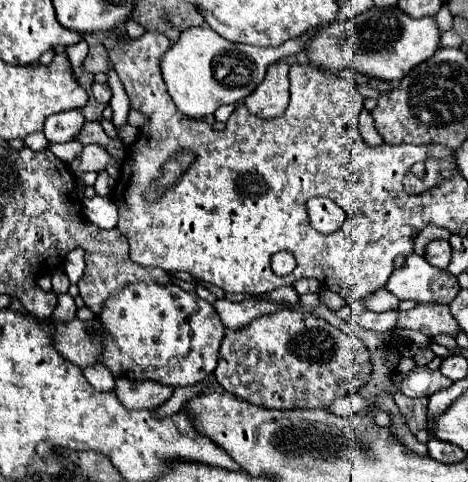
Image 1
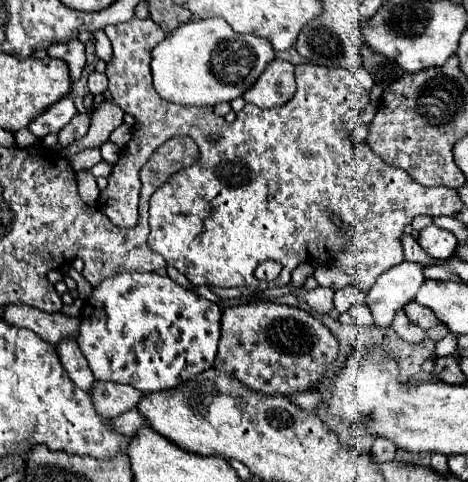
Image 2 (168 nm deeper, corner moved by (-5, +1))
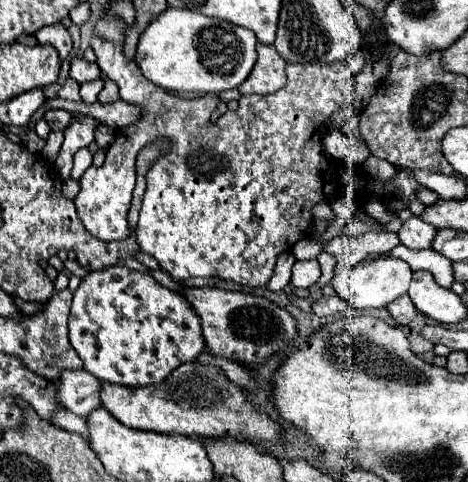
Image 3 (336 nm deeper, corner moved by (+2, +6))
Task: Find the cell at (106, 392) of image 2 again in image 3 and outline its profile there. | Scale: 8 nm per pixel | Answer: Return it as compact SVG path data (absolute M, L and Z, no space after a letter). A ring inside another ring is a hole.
M65 370L59 378L59 402L73 414L89 416L93 410L101 408L101 380L87 370Z

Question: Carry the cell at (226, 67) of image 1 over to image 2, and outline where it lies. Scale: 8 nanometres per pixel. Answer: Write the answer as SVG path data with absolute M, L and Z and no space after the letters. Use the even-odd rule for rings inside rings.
M190 19L152 49L152 77L160 97L180 105L216 105L248 91L274 59L272 43L256 35L238 35L224 19Z

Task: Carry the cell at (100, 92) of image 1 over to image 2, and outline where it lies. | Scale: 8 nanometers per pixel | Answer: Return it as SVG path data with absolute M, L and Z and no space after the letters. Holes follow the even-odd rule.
M94 71L94 73L88 77L88 89L90 89L92 95L104 93L104 91L108 89L108 77L106 77L104 73L96 73L96 71Z

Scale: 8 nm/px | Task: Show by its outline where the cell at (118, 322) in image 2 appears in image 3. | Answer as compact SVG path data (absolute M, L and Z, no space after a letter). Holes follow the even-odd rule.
M127 266L89 272L81 280L73 292L69 338L87 372L129 388L161 384L175 368L197 360L205 350L201 318L187 298Z

